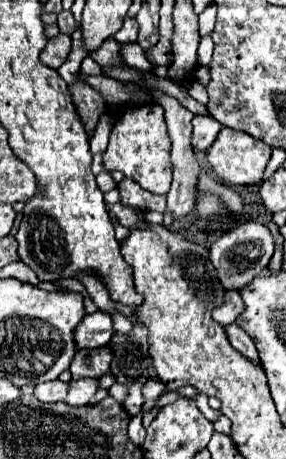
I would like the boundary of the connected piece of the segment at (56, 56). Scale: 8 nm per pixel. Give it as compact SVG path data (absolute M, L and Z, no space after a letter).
M58 34L58 36L50 38L50 42L46 44L46 48L40 54L40 60L46 66L58 70L66 62L66 58L70 54L70 48L72 48L72 38L68 34Z

